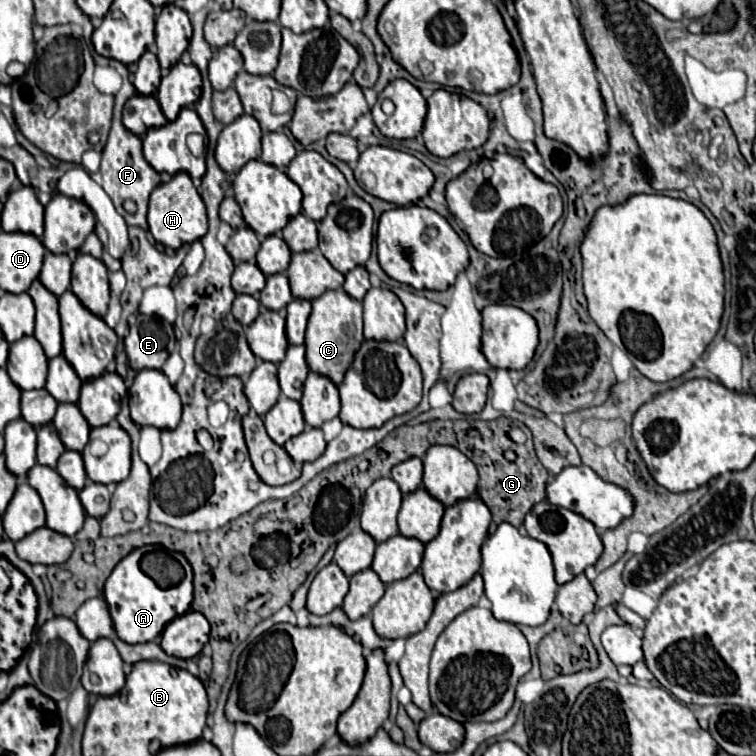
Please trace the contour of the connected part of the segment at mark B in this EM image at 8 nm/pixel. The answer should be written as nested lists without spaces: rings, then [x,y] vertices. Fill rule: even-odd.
[[[139,661],[133,665],[121,693],[97,697],[83,735],[135,735],[135,751],[149,749],[153,739],[157,739],[161,747],[187,745],[203,737],[207,709],[205,687],[189,671],[173,669],[161,661]]]

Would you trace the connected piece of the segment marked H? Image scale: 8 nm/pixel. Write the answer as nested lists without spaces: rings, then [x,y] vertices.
[[[177,173],[169,183],[159,185],[151,193],[147,221],[149,221],[149,231],[155,237],[155,241],[167,249],[173,249],[173,251],[177,251],[185,243],[199,241],[207,233],[205,203],[187,173]]]

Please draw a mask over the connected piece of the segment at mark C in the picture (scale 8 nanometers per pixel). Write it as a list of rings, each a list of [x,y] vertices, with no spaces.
[[[343,289],[325,291],[317,299],[311,301],[313,311],[309,315],[309,325],[305,333],[305,349],[307,349],[307,365],[311,371],[327,375],[335,385],[343,381],[345,369],[349,369],[353,361],[353,353],[357,345],[363,341],[363,305],[361,301],[349,297]]]

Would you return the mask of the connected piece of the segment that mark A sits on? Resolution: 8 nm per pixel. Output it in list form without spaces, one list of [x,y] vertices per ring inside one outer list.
[[[153,545],[135,549],[133,553],[129,553],[125,559],[121,559],[117,563],[113,573],[105,581],[105,601],[109,603],[113,627],[119,635],[119,639],[123,639],[125,643],[131,643],[131,645],[155,641],[169,621],[173,621],[175,617],[181,617],[189,611],[193,601],[193,571],[189,562],[181,553],[173,553],[173,557],[185,571],[181,585],[175,585],[173,589],[157,589],[157,583],[149,575],[141,573],[141,557],[154,550],[155,546]]]

